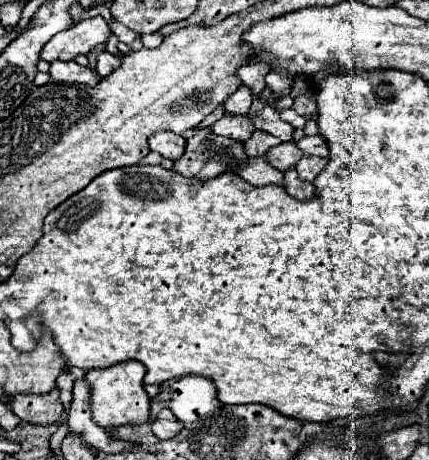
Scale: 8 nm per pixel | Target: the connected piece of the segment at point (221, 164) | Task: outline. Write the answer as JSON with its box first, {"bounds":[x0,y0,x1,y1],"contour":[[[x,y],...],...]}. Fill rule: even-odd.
{"bounds":[173,127,249,181],"contour":[[[211,127],[193,129],[193,137],[187,139],[185,153],[175,161],[173,169],[185,177],[207,181],[225,171],[237,171],[249,157],[243,143],[215,135]],[[189,157],[189,159],[183,159]]]}

